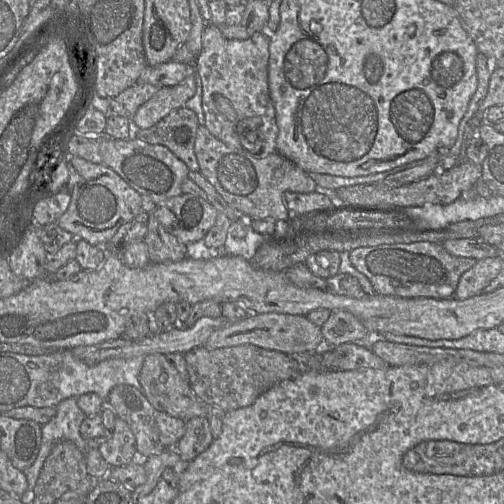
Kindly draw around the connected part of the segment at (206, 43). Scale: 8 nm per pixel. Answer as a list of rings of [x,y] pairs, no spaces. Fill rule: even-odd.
[[[207,23],[202,35],[202,49],[195,60],[195,71],[202,81],[202,108],[205,115],[205,127],[217,139],[238,150],[243,149],[241,149],[242,145],[236,136],[236,131],[239,136],[240,134],[246,136],[247,131],[255,131],[255,143],[257,143],[257,134],[261,138],[261,151],[259,153],[248,151],[248,153],[256,159],[262,159],[277,152],[278,126],[268,87],[269,44],[270,37],[262,31],[255,33],[246,40],[230,40],[223,36],[220,27]],[[216,94],[224,96],[231,102],[237,114],[235,121],[227,120],[218,111],[214,101]]]

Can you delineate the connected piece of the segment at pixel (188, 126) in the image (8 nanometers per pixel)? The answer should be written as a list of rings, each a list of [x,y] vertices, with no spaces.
[[[186,107],[173,109],[150,128],[134,128],[133,138],[167,147],[190,171],[199,171],[194,144],[199,127],[196,113]]]

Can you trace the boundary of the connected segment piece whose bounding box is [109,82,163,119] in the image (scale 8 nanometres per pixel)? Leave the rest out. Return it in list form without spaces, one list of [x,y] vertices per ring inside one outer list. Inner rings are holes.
[[[136,82],[110,99],[110,113],[132,119],[138,108],[148,101],[160,88],[149,83]]]

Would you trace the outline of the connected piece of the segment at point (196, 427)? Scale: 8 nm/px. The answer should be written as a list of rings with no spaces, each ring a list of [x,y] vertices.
[[[194,417],[186,421],[185,434],[175,446],[182,464],[194,460],[211,445],[213,440],[208,417]]]

